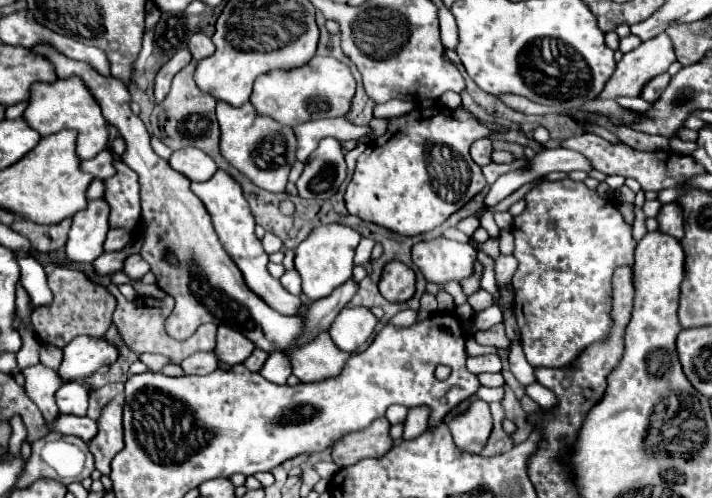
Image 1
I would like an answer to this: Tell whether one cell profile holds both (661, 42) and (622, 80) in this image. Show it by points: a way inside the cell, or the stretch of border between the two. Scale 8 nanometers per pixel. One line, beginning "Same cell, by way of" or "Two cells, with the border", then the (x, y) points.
Same cell, by way of (644, 63)

